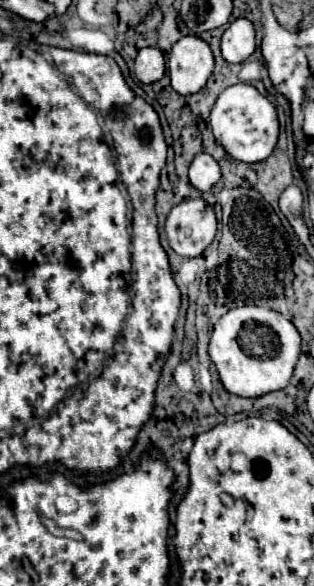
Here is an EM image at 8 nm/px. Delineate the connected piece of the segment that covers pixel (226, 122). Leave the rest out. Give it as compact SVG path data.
M249 83L231 85L219 95L211 111L211 127L217 143L221 143L231 157L243 163L257 163L267 159L273 147L277 145L277 135L279 135L279 121L273 103L267 101Z

